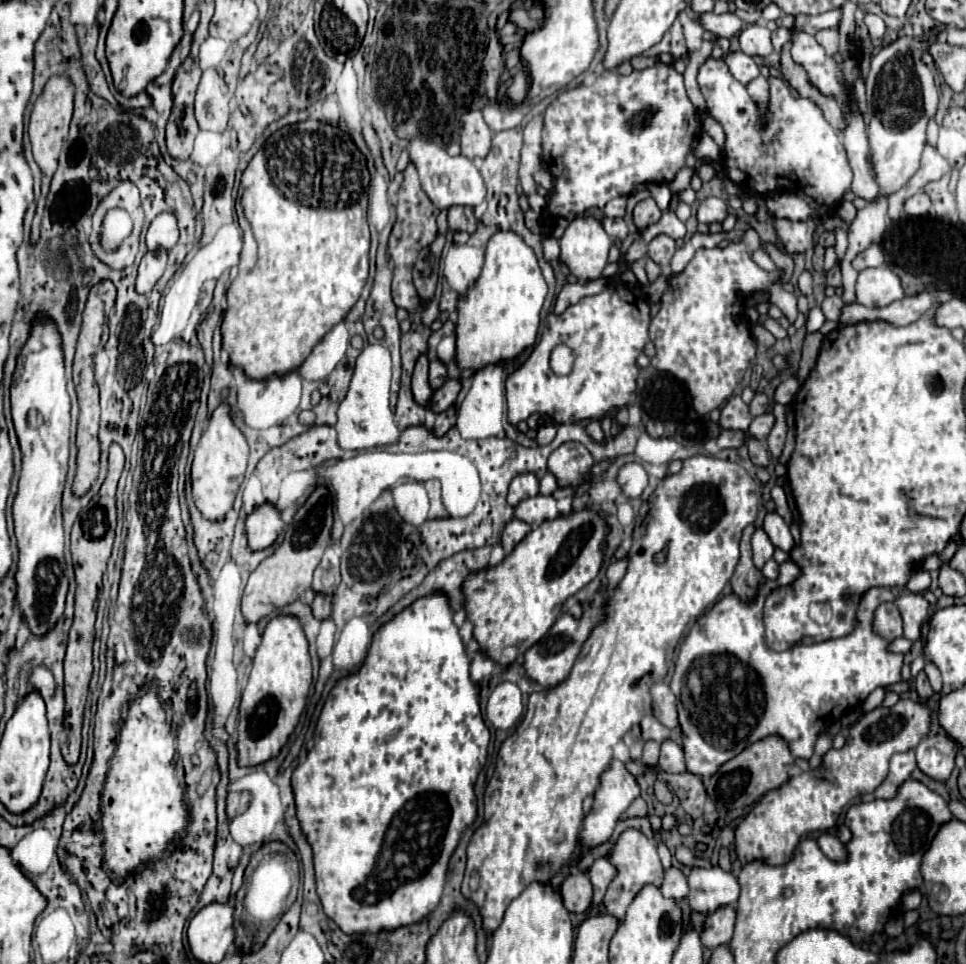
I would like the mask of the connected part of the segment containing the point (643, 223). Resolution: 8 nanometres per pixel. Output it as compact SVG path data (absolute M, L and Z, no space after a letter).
M651 197L639 201L639 203L635 205L635 209L633 209L633 223L635 223L635 227L637 227L639 231L643 231L645 227L657 223L659 217L661 217L661 209L657 207L657 203L655 203Z

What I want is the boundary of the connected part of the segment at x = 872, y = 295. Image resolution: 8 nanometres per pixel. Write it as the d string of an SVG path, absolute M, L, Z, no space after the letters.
M889 267L863 269L857 279L857 303L865 307L887 307L903 299L899 277Z

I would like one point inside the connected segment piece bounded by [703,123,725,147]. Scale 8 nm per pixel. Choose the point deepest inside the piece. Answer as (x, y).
(713, 130)

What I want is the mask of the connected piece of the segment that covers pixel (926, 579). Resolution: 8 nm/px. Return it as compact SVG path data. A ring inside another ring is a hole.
M917 571L917 573L913 573L913 577L909 579L907 589L909 589L911 593L925 593L925 591L929 589L929 583L931 583L929 573L927 573L927 571Z

